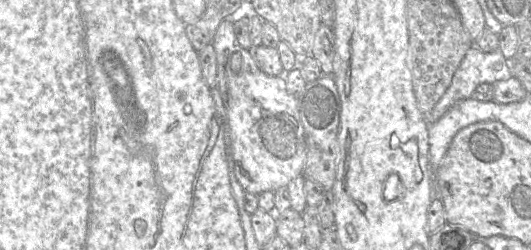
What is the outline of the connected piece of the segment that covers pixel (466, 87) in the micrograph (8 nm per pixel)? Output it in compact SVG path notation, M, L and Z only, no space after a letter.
M474 44L461 61L446 92L434 108L424 115L425 120L428 124L437 122L457 102L472 98L478 85L494 84L510 77L510 62L499 49L485 53Z

